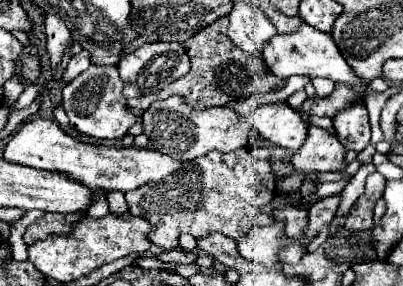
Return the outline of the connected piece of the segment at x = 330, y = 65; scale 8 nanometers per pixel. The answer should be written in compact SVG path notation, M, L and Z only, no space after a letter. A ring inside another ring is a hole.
M300 23L300 27L296 27L292 33L280 35L276 33L264 47L262 51L264 63L268 65L268 69L274 71L274 75L286 79L290 75L308 75L308 77L326 77L332 79L334 83L342 83L354 89L354 93L360 99L366 99L368 95L378 95L378 91L374 91L368 83L364 83L352 69L350 65L344 61L340 49L336 47L334 39L330 33L320 33L310 25Z

